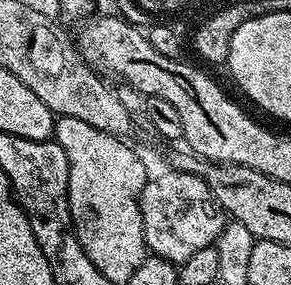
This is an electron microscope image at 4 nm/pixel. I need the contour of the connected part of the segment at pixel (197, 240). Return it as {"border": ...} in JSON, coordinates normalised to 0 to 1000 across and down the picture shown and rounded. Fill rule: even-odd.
{"border":[[[567,596],[567,611],[526,607],[481,677],[488,814],[512,895],[615,926],[667,884],[742,860],[746,828],[777,804],[777,754],[708,632],[653,604]]]}

